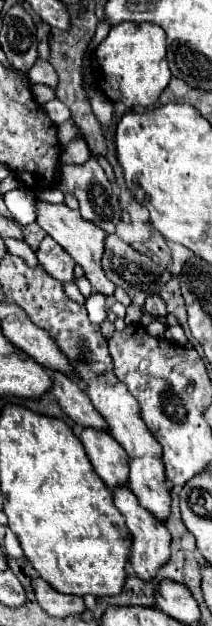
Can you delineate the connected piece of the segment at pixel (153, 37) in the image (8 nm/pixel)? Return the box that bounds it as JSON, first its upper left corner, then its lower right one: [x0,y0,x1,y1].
[94,23,170,109]

